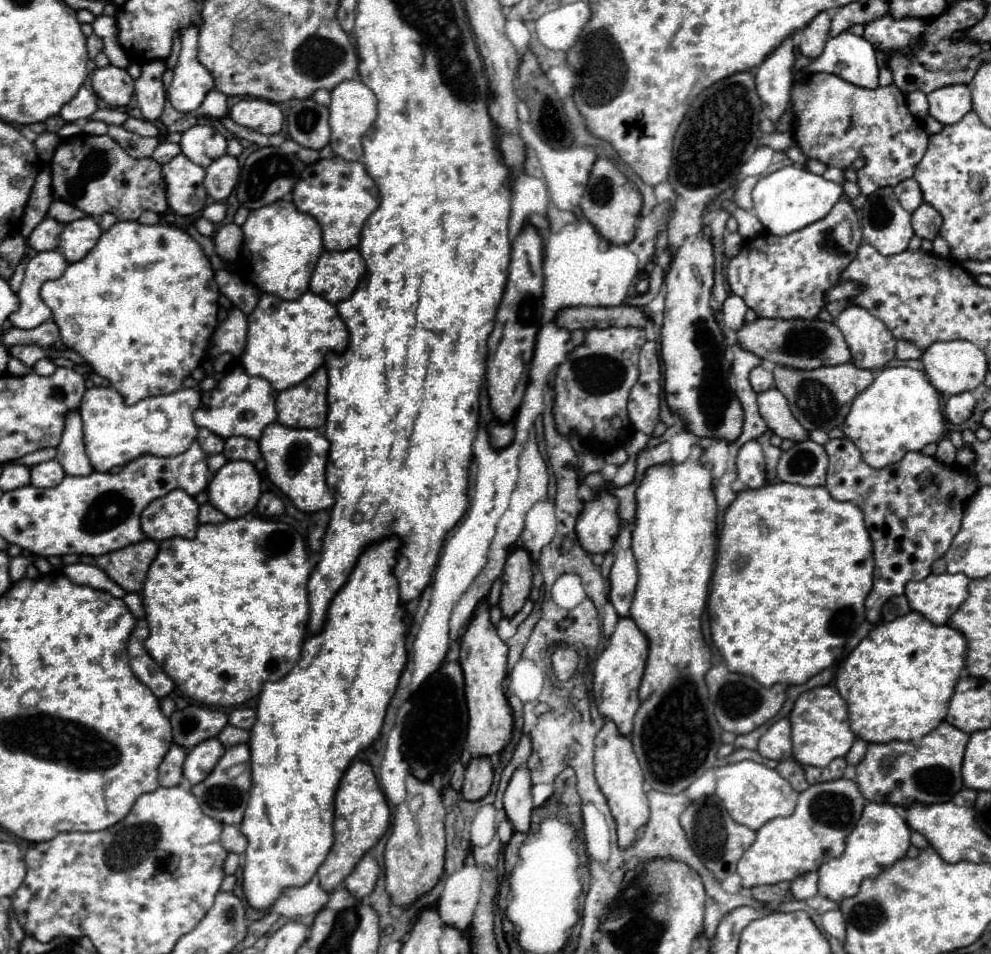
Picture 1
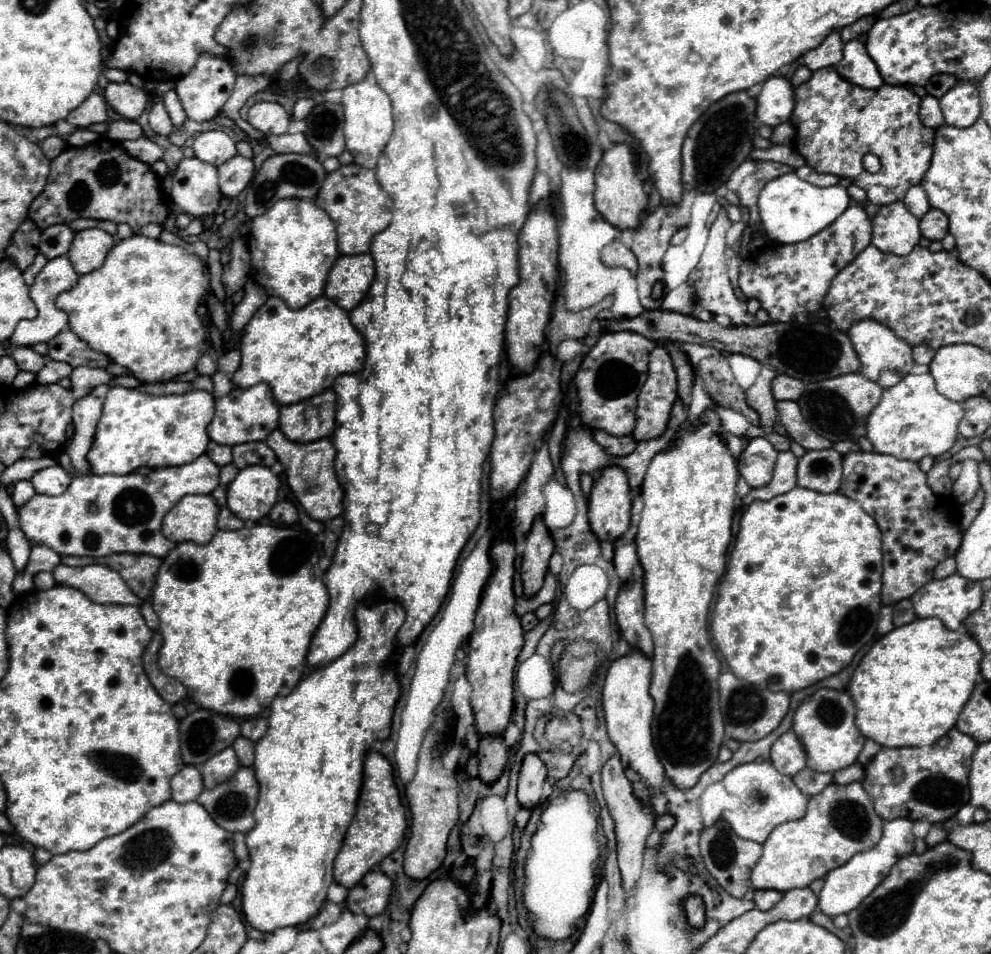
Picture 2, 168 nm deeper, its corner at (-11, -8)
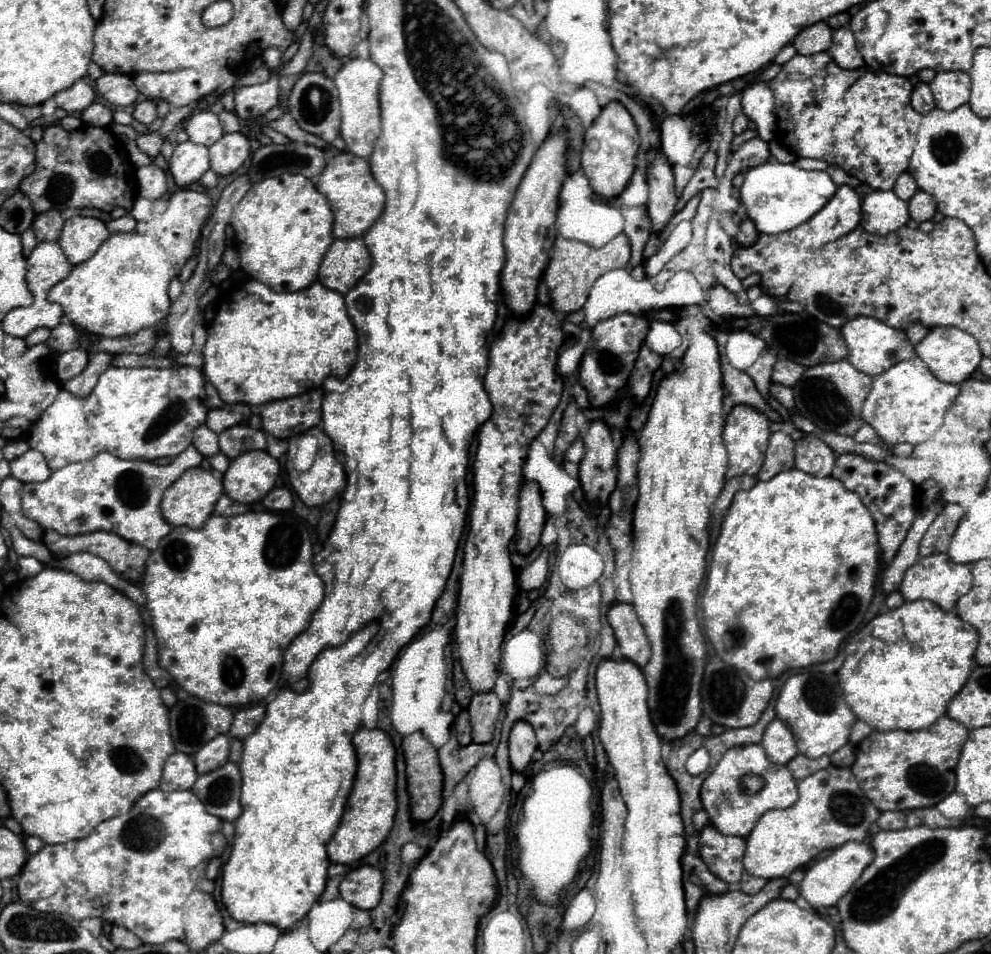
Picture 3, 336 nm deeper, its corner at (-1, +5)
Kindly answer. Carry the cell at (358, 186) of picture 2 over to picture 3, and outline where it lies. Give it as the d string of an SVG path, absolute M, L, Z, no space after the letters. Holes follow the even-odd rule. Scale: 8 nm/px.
M338 154L328 160L326 170L316 178L318 190L328 198L334 212L334 238L362 236L384 210L384 190L372 178L368 160L354 154Z

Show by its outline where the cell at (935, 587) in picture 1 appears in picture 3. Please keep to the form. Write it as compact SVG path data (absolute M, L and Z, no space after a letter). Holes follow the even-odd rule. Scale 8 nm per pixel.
M930 554L918 558L918 562L906 570L904 580L900 584L900 594L906 600L932 600L942 610L950 612L954 610L956 600L964 596L970 590L970 586L972 586L972 572L968 564L952 562L948 554Z

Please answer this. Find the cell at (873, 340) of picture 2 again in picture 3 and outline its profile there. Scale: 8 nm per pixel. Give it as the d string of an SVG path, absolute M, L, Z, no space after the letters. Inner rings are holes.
M858 316L850 322L846 322L846 326L840 328L842 332L842 338L848 346L848 362L862 370L864 374L870 374L870 376L876 376L876 374L882 374L886 372L890 366L906 360L906 358L914 358L916 352L914 352L914 346L912 342L908 340L908 336L904 334L904 330L898 330L898 328L890 328L888 324L876 320L876 318L868 318L868 316Z

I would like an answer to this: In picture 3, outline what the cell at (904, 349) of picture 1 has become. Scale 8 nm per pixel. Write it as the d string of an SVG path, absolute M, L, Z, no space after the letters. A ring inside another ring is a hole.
M912 324L912 326L906 330L906 336L910 338L912 344L918 344L918 342L926 336L926 332L928 332L926 326L922 326L922 324Z

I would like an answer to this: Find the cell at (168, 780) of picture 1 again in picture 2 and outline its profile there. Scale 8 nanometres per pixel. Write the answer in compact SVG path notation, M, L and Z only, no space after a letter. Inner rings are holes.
M184 765L182 771L178 771L172 777L172 799L178 803L186 803L186 801L194 801L200 791L204 789L202 785L202 775L198 771L198 767L194 765Z

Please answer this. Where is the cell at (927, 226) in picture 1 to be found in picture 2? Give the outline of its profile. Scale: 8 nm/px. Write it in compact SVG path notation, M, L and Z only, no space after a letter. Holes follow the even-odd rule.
M930 209L920 219L920 231L930 241L942 241L944 235L948 233L948 217L938 209Z

